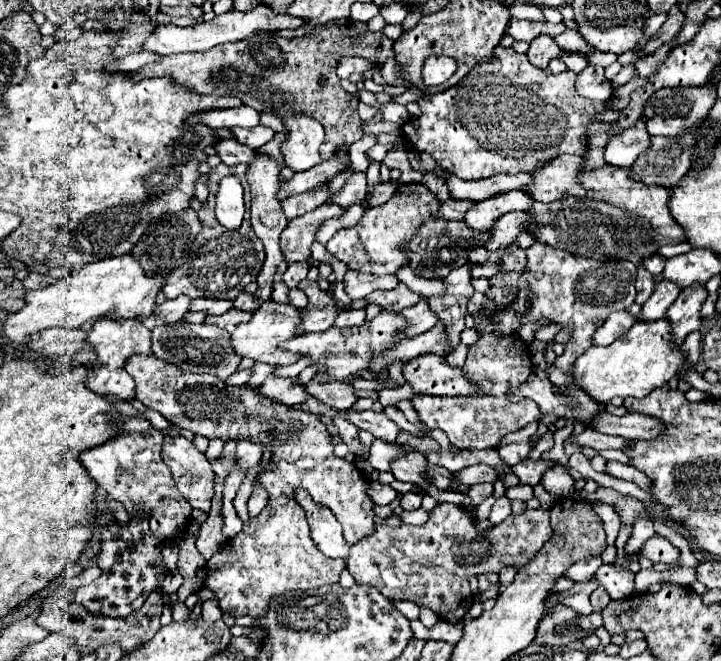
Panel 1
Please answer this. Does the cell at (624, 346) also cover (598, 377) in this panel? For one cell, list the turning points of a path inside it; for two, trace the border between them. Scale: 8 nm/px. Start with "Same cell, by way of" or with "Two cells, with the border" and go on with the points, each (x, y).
Same cell, by way of (612, 362)

